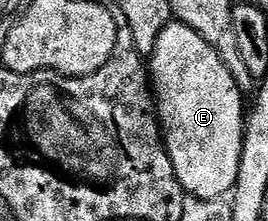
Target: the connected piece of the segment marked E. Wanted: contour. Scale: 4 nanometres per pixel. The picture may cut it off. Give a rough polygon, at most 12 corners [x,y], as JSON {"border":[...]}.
{"border":[[163,28],[147,69],[175,176],[236,187],[247,102],[194,30]]}

